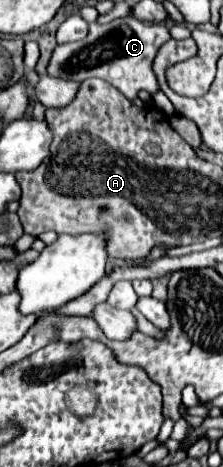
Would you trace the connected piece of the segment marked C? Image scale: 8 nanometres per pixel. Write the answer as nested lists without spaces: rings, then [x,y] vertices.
[[[133,16],[117,18],[109,24],[91,22],[87,38],[55,48],[47,72],[49,76],[79,82],[87,78],[103,78],[119,88],[129,100],[135,100],[139,90],[147,90],[153,96],[155,92],[159,92],[159,82],[153,72],[153,60],[161,44],[169,38],[171,34],[163,24],[145,24]]]

